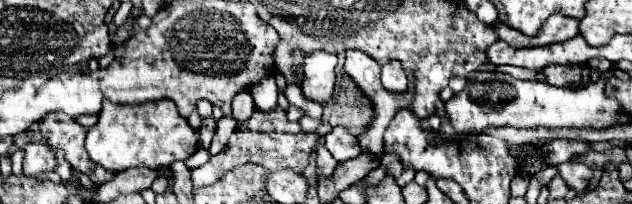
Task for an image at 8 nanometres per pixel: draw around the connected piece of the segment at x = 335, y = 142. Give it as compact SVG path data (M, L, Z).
M333 127L333 129L325 135L325 147L329 149L329 153L331 153L337 161L355 159L355 157L361 153L357 137L351 135L345 127Z

